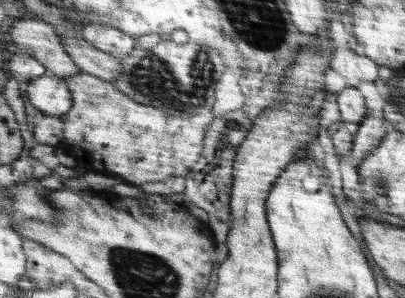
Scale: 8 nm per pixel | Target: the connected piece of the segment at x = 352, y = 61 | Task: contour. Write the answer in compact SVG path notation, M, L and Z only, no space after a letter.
M337 48L331 60L332 71L337 71L345 79L344 86L355 87L363 81L377 79L377 62L364 55L357 55L351 48Z

